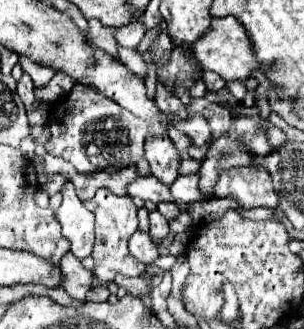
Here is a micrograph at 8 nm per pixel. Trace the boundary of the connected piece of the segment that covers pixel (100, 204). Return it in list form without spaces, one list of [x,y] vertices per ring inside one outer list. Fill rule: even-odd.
[[[98,190],[92,200],[86,200],[84,206],[96,216],[96,244],[94,244],[94,276],[100,282],[110,282],[114,274],[122,272],[126,276],[140,276],[146,272],[146,266],[134,260],[128,252],[128,238],[138,228],[138,208],[134,206],[130,196],[116,196],[110,190]]]

